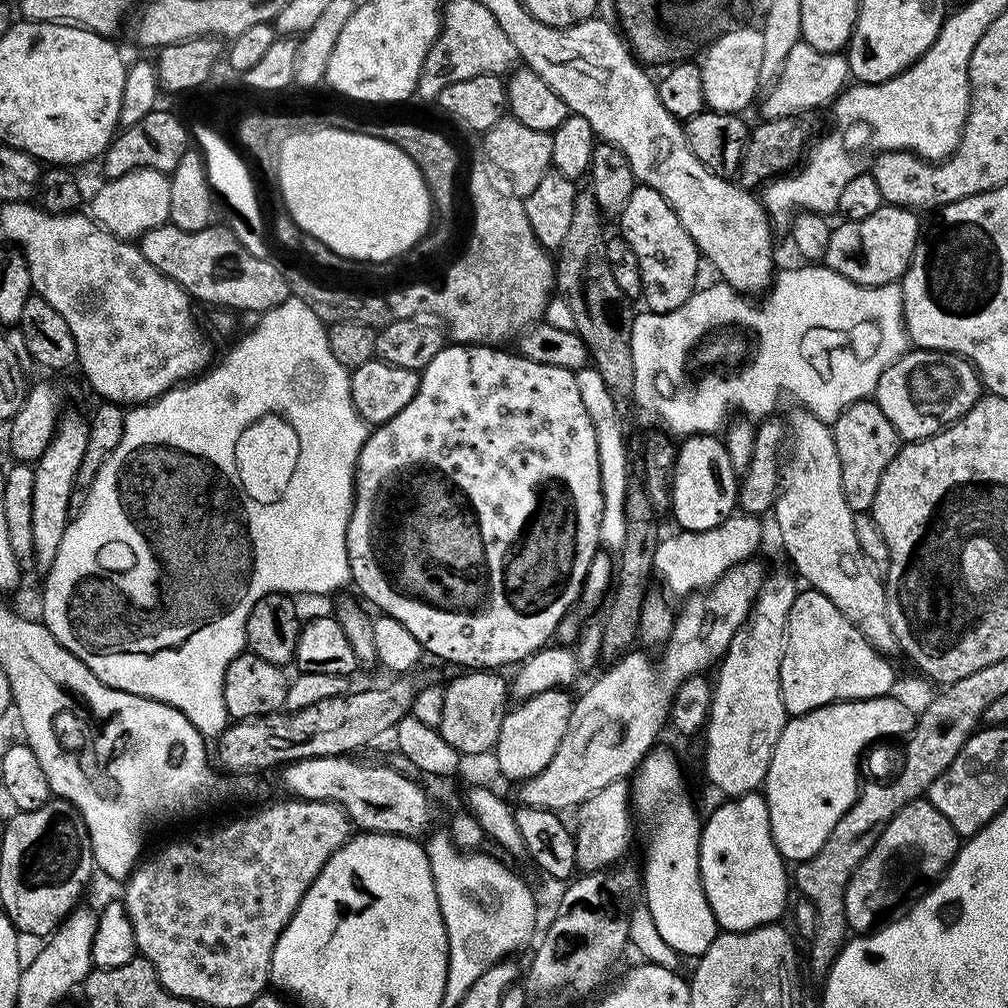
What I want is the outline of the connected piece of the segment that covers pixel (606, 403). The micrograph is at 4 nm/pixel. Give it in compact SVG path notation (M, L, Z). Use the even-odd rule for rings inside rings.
M589 366L576 373L576 381L578 382L578 390L582 390L582 402L586 402L586 410L594 422L598 438L598 458L600 459L600 477L602 478L602 494L604 495L600 543L605 549L618 550L626 538L624 498L630 487L628 452L624 449L624 436L620 433L621 421L616 415L616 404L610 398L600 373L596 371L595 367Z

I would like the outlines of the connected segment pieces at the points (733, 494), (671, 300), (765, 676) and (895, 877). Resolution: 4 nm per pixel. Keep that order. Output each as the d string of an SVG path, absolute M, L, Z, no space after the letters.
M689 436L679 441L673 466L670 516L685 532L714 530L738 508L738 477L730 462L723 439L715 436Z
M638 186L634 194L630 194L630 202L626 202L626 210L618 217L619 235L628 243L630 250L638 258L638 266L642 274L642 300L647 311L669 312L678 310L682 302L691 298L697 291L696 275L700 272L702 257L694 246L694 238L686 234L686 226L678 222L678 214L658 194L658 190Z
M780 572L777 576L769 575L764 581L762 590L758 594L756 603L752 606L752 614L748 617L748 621L741 626L734 638L730 642L728 649L724 651L722 659L719 661L718 669L720 673L717 674L716 680L714 676L714 687L712 690L712 709L708 715L708 727L706 729L706 737L708 741L704 744L704 772L708 775L708 780L721 792L721 797L735 798L744 796L748 792L757 791L763 785L768 767L770 766L770 758L774 754L774 746L778 746L778 738L782 734L782 730L788 725L790 719L786 706L782 702L782 686L780 685L780 667L782 666L782 658L784 657L784 647L788 641L788 619L790 618L790 606L794 606L794 598L798 591L798 580L795 575Z
M921 798L919 800L911 800L906 806L902 806L902 810L898 810L890 818L890 822L885 824L883 828L880 829L880 836L874 842L874 846L866 857L866 863L859 870L852 873L851 878L848 880L848 885L846 886L846 894L844 895L845 901L852 902L852 900L857 900L858 903L864 904L892 904L896 899L899 898L900 892L904 892L908 887L911 886L912 880L916 880L920 876L920 872L924 876L932 876L931 878L936 878L945 871L947 865L951 864L952 860L956 856L957 852L960 851L962 840L961 837L956 835L954 826L950 826L950 822L946 822L946 818L941 812L938 811L933 804L928 803L927 799Z

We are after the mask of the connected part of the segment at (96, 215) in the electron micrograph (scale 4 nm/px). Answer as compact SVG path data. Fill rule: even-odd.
M139 168L122 178L105 179L104 185L92 196L90 215L101 228L113 232L122 240L135 241L144 233L169 223L170 179L165 173Z

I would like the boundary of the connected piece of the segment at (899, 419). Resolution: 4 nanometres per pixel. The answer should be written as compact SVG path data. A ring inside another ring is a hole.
M913 347L899 356L878 378L876 405L890 418L901 441L924 440L954 423L980 401L982 385L976 367L965 356Z

